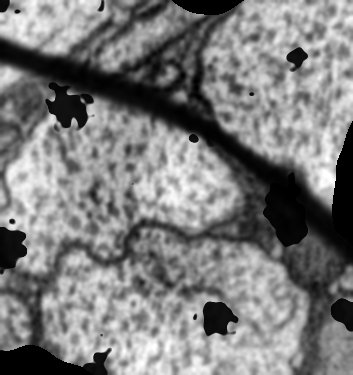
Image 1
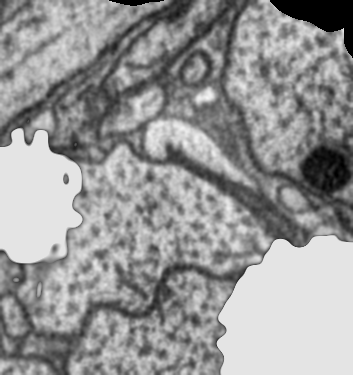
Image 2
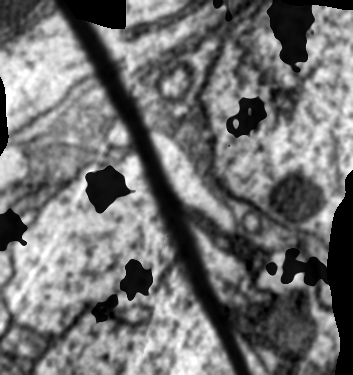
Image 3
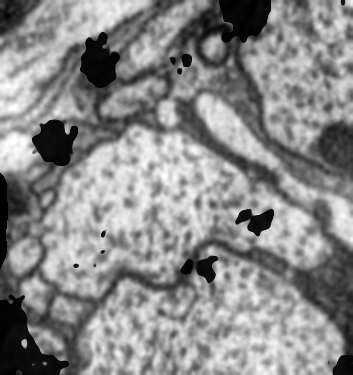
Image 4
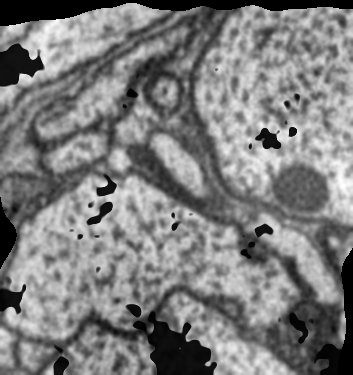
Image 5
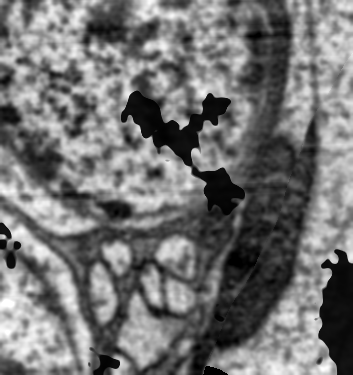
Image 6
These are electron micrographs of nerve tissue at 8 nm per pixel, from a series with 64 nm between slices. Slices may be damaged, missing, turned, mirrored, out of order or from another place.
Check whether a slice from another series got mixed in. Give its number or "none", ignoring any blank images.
6

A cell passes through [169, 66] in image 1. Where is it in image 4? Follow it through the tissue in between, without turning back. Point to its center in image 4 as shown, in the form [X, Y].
[214, 48]

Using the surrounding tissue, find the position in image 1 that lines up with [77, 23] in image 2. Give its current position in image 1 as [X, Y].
[54, 11]

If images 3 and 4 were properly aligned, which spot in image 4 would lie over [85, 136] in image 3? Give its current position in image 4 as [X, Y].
[90, 107]

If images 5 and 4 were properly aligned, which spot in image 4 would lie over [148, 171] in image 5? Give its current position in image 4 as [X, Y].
[190, 126]

